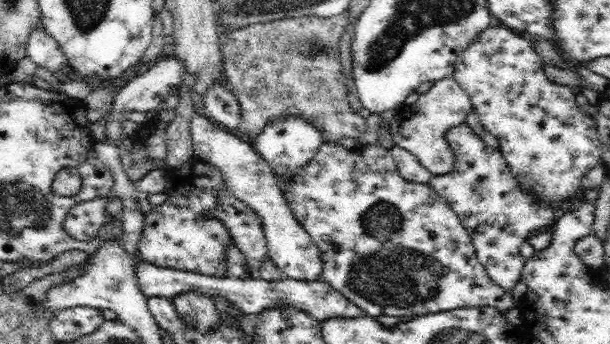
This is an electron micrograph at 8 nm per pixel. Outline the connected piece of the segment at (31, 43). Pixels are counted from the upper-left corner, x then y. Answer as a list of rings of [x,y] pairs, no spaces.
[[[35,28],[27,38],[26,56],[36,65],[47,69],[50,73],[60,77],[68,70],[67,60],[59,43],[44,29]]]

